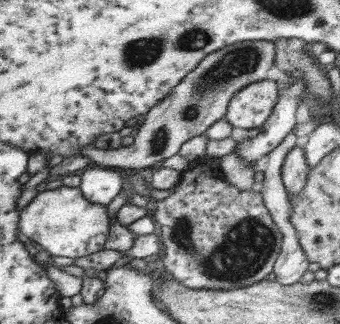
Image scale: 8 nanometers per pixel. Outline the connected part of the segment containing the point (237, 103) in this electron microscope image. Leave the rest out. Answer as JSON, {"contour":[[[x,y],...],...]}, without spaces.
{"contour":[[[263,80],[249,84],[234,95],[225,118],[236,128],[262,129],[278,104],[280,83]]]}

